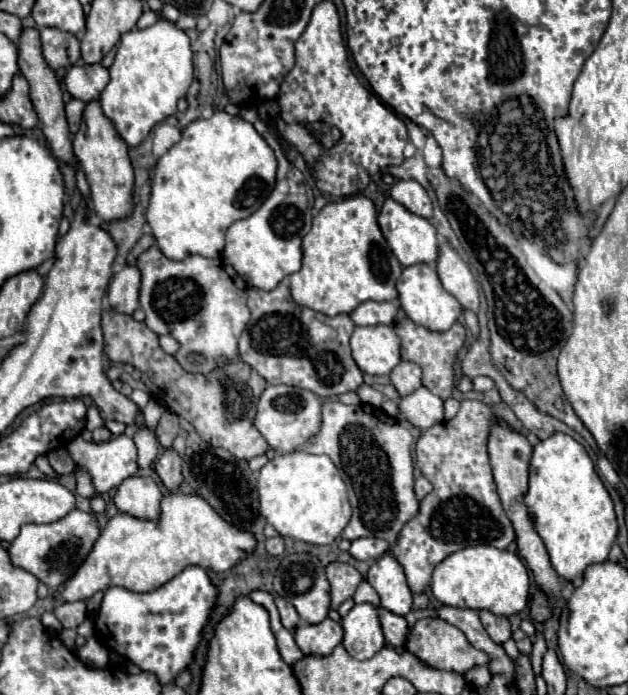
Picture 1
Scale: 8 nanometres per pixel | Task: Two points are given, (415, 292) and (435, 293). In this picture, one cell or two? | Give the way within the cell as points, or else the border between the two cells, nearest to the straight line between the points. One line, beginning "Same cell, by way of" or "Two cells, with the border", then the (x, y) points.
Same cell, by way of (425, 295)

